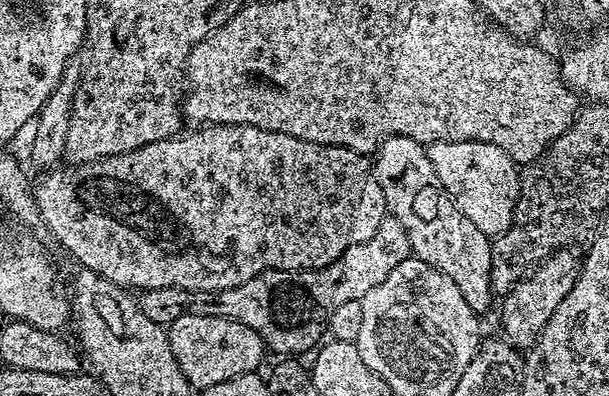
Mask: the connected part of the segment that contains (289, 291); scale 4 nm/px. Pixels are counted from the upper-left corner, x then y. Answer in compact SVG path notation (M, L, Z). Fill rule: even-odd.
M386 214L385 219L379 221L379 229L375 229L375 237L371 237L371 241L351 245L351 249L344 251L336 261L326 267L314 271L264 271L251 277L251 281L243 285L222 291L188 291L178 287L142 291L139 302L143 313L147 313L151 321L162 325L172 323L180 315L222 315L234 319L247 325L247 329L255 329L255 333L259 333L270 352L278 351L278 356L281 357L297 357L302 354L300 351L312 352L322 342L321 334L324 336L328 332L331 313L339 309L339 305L361 299L367 293L371 293L375 285L380 285L390 275L395 265L403 265L403 261L410 258L410 255L408 233L393 215Z

